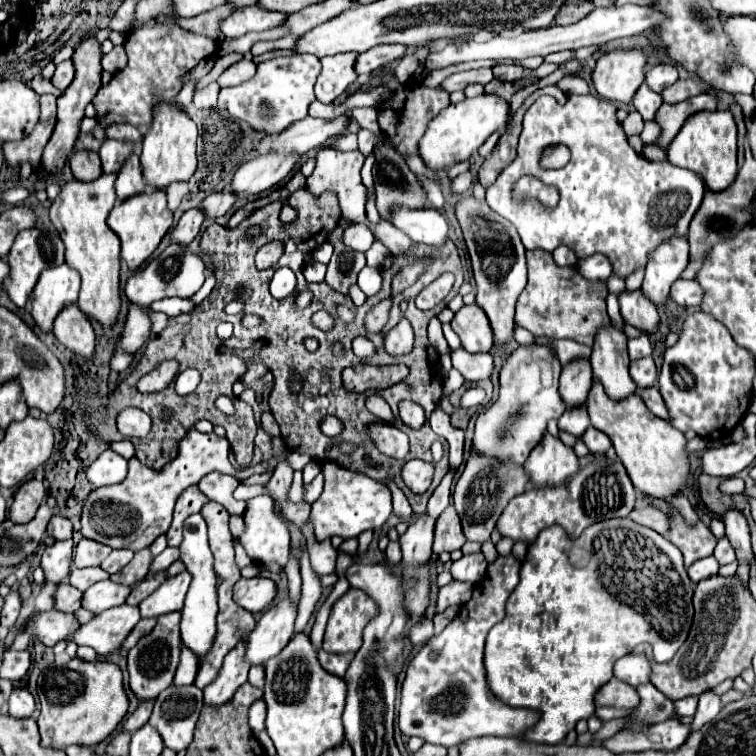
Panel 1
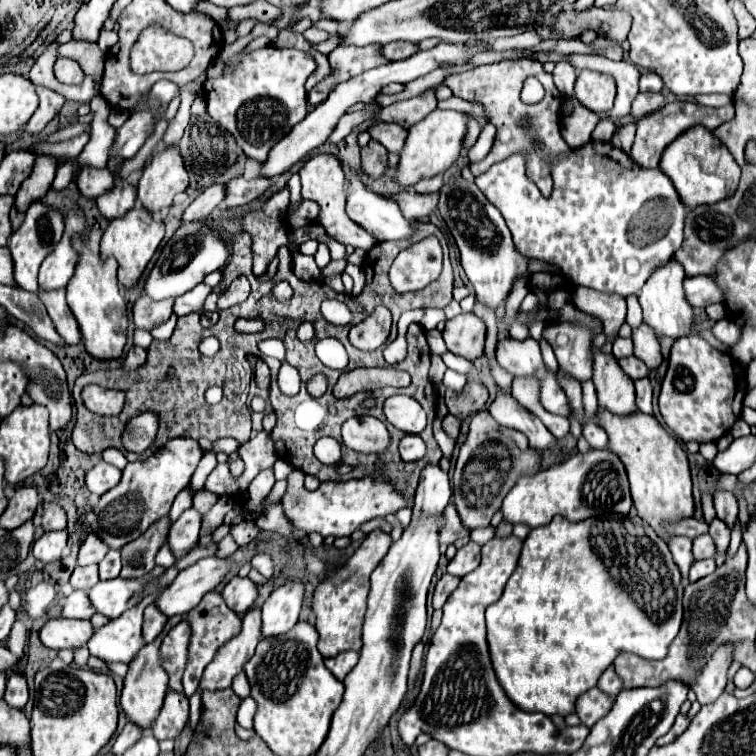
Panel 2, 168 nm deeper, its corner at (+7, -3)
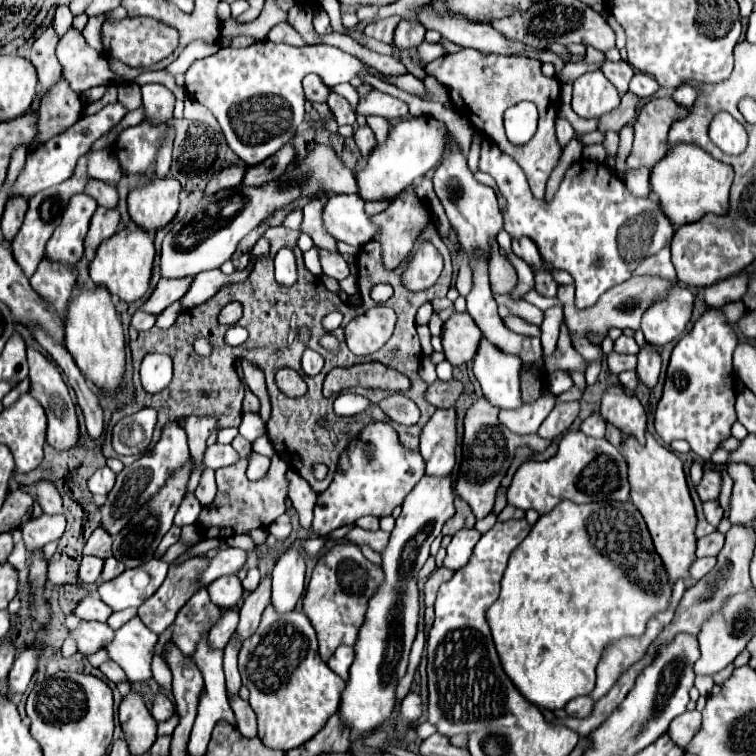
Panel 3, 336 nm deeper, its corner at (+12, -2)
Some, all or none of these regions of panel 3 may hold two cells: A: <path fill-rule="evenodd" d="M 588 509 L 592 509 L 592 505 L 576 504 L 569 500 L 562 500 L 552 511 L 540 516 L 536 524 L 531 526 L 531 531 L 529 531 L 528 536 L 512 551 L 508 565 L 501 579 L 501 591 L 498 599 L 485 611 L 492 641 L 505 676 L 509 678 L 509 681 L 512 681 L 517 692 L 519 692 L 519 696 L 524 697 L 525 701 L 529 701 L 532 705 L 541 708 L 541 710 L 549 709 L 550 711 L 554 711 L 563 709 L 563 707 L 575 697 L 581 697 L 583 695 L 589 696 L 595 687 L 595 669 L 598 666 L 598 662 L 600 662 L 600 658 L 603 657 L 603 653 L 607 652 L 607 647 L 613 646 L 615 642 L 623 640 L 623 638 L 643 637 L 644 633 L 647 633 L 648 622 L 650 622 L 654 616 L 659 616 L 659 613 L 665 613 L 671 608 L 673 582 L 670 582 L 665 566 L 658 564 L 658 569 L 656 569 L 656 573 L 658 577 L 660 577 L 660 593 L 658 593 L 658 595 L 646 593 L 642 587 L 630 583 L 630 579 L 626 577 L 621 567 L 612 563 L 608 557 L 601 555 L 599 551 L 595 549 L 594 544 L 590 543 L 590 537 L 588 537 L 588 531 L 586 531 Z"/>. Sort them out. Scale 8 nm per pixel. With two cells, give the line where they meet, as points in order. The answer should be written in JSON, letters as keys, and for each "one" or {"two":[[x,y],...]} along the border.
{"A":"one"}

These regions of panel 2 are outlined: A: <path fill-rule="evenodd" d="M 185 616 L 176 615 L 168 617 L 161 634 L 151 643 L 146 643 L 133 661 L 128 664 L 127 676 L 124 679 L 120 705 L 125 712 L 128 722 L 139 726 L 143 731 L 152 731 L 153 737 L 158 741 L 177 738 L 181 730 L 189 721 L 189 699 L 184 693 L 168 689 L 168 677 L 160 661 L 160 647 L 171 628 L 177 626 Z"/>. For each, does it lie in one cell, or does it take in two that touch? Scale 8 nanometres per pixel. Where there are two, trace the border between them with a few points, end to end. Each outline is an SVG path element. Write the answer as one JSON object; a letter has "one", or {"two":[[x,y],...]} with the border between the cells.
{"A":{"two":[[169,690],[164,695],[162,705],[151,725],[151,729]]}}

